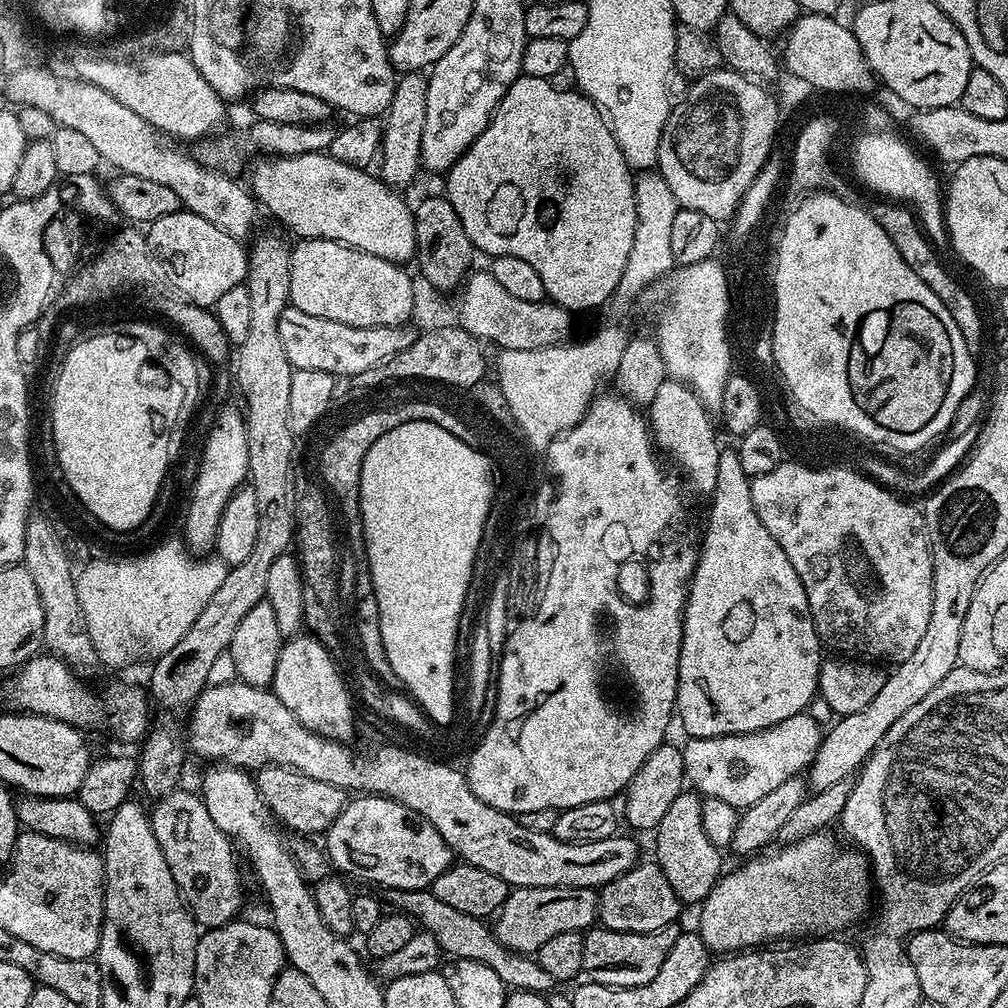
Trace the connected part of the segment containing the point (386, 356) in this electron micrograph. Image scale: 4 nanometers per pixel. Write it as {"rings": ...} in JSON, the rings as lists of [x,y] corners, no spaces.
{"rings":[[[286,307],[279,318],[279,333],[282,337],[282,346],[285,347],[286,356],[289,358],[293,369],[322,370],[339,378],[362,374],[371,368],[377,368],[380,364],[393,360],[402,350],[406,350],[416,340],[417,333],[411,332],[411,327],[401,326],[391,328],[390,326],[378,326],[377,328],[355,328],[346,326],[345,323],[333,322],[330,319],[316,318],[306,314],[305,311],[294,307]]]}

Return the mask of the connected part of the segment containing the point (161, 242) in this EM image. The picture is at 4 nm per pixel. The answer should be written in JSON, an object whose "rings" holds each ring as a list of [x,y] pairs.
{"rings":[[[187,210],[166,214],[166,218],[158,218],[147,225],[146,235],[153,254],[172,275],[175,291],[199,307],[211,309],[222,294],[247,281],[248,252],[245,245],[226,234],[226,230],[218,230],[214,222],[198,218],[198,214]]]}

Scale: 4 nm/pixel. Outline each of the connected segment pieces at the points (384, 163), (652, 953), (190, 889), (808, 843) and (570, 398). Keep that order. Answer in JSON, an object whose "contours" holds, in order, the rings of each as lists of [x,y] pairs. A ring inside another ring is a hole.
{"contours":[[[[423,71],[406,72],[397,79],[394,98],[390,102],[388,111],[383,117],[384,138],[380,141],[378,153],[378,175],[385,184],[397,190],[404,187],[416,176],[416,171],[421,171],[420,151],[422,150],[422,130],[426,127],[426,92],[428,90],[428,77]]],[[[679,923],[653,932],[615,932],[603,926],[593,926],[583,933],[583,975],[591,983],[602,986],[642,986],[658,974],[662,962],[666,962],[666,954],[670,954],[670,946],[674,946],[681,931]]],[[[184,791],[171,792],[153,803],[156,805],[150,808],[150,819],[154,838],[158,838],[158,846],[166,858],[166,866],[170,866],[170,874],[188,913],[201,929],[217,928],[241,915],[244,892],[240,889],[240,868],[232,853],[233,841],[218,830],[203,799],[195,791]]],[[[823,830],[821,832],[814,832],[796,840],[793,844],[785,844],[777,847],[777,852],[769,851],[768,857],[764,854],[756,854],[751,858],[745,859],[741,868],[736,868],[733,872],[725,871],[720,879],[716,881],[714,887],[710,890],[710,894],[699,905],[700,911],[700,928],[698,927],[698,934],[702,938],[702,942],[713,952],[720,952],[716,954],[735,954],[741,950],[752,950],[757,946],[767,945],[769,942],[784,942],[787,936],[796,936],[792,938],[824,938],[829,934],[840,934],[843,928],[848,928],[851,924],[856,924],[868,912],[868,888],[870,892],[870,865],[868,857],[863,852],[857,850],[852,846],[845,846],[839,839],[835,840],[831,836],[831,831]]],[[[608,324],[577,344],[561,342],[538,350],[503,349],[496,360],[495,379],[502,394],[506,394],[506,402],[510,402],[510,414],[516,421],[523,439],[529,445],[541,446],[556,440],[557,437],[563,437],[565,432],[570,432],[582,417],[588,415],[588,407],[592,405],[598,392],[596,387],[618,370],[618,362],[622,362],[622,350],[626,350],[629,339],[630,332],[626,329],[619,328],[616,324]]]]}

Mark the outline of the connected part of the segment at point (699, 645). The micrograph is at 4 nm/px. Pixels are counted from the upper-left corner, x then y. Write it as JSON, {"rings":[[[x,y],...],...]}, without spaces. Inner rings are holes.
{"rings":[[[735,450],[721,451],[718,462],[718,482],[714,482],[714,490],[710,494],[712,505],[708,508],[708,525],[704,528],[704,541],[698,544],[698,559],[692,569],[692,583],[686,588],[686,603],[684,606],[684,633],[680,639],[678,649],[678,663],[676,665],[676,711],[680,716],[680,724],[689,733],[689,737],[701,740],[715,736],[738,736],[742,732],[760,732],[763,728],[774,726],[778,722],[786,722],[794,714],[805,711],[812,696],[817,695],[820,683],[820,661],[822,659],[822,641],[816,632],[816,627],[810,614],[810,606],[806,598],[806,590],[794,574],[794,566],[790,566],[790,558],[786,558],[786,550],[778,546],[774,534],[762,526],[762,518],[758,518],[758,510],[754,510],[752,497],[752,482],[742,470],[742,462],[738,462]]]}

